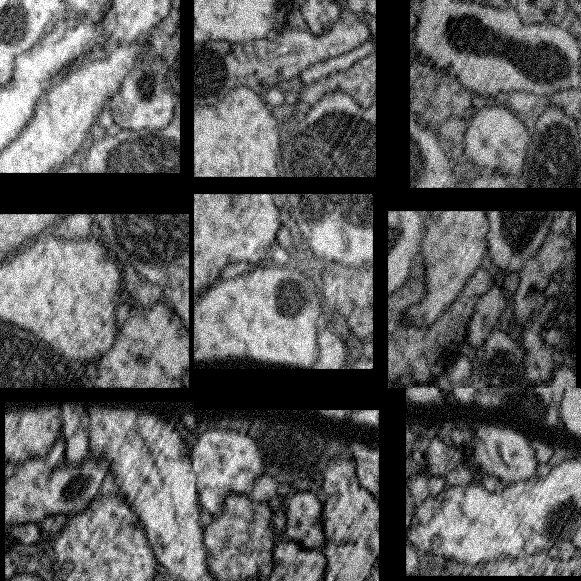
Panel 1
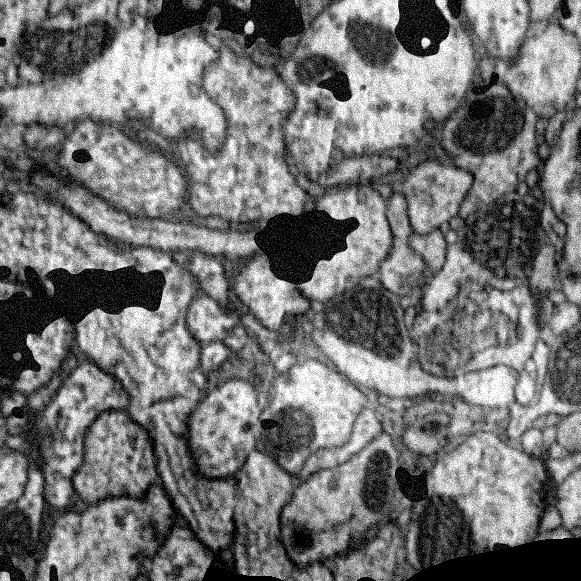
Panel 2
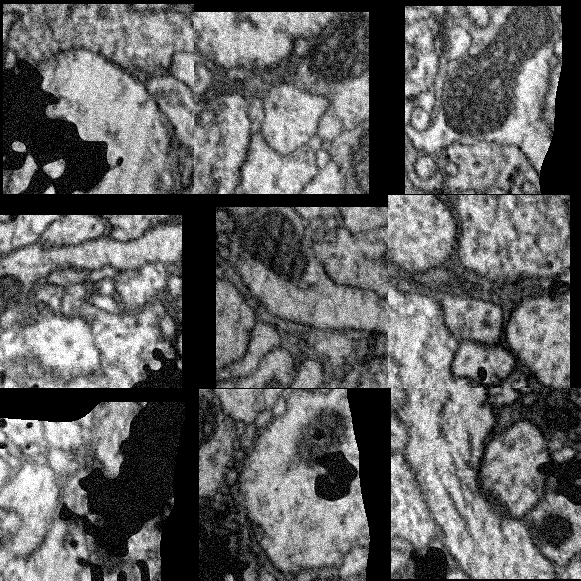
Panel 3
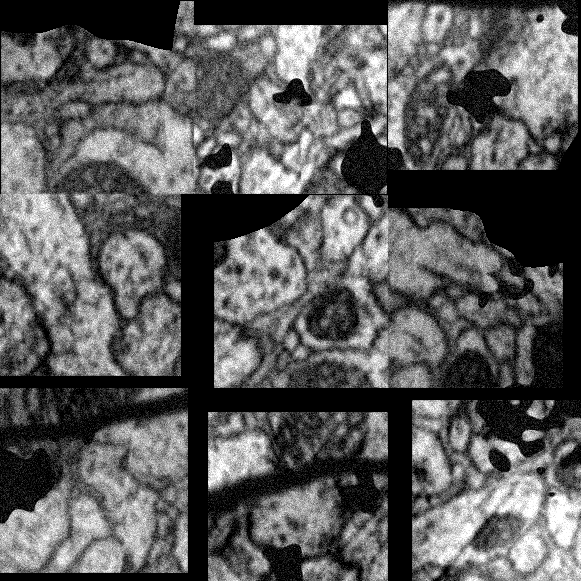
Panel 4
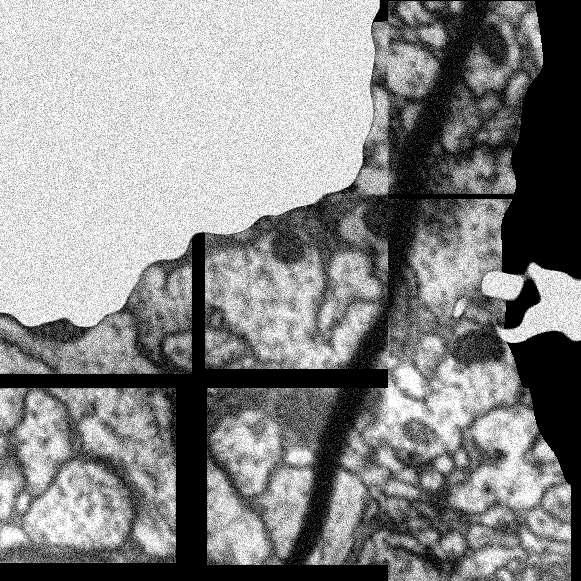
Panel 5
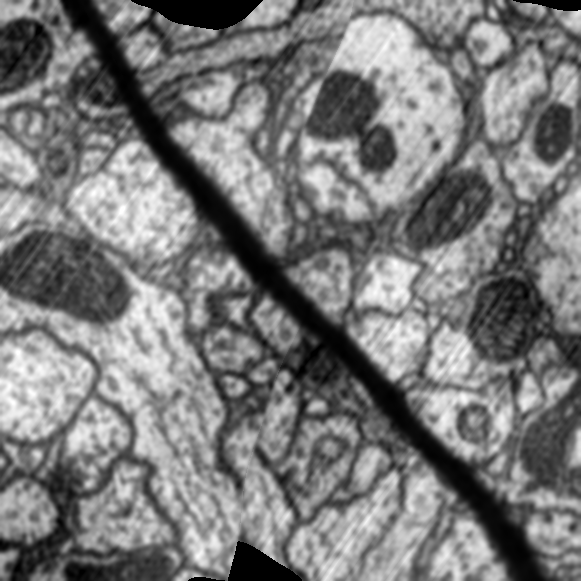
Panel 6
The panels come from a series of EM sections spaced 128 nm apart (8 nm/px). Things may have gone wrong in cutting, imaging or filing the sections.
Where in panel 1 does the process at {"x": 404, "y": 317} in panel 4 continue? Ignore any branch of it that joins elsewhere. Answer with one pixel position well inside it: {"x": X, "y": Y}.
{"x": 495, "y": 139}

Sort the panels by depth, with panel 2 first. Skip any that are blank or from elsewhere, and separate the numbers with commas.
2, 3, 6, 5, 4, 1

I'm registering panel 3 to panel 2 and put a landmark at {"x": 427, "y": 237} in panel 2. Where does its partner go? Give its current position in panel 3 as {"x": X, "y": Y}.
{"x": 295, "y": 159}

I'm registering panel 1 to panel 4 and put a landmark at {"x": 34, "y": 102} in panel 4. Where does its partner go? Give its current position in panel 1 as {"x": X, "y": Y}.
{"x": 257, "y": 67}

